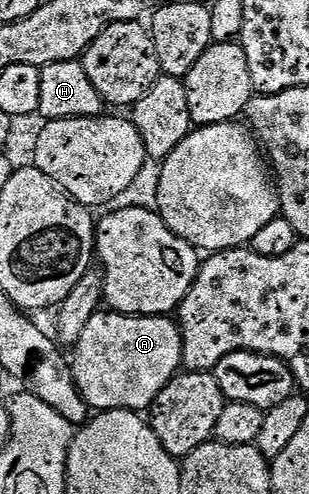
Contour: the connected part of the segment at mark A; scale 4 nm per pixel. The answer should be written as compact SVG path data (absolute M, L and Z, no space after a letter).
M104 309L94 313L88 321L82 336L74 346L73 353L74 378L78 390L90 408L97 412L128 410L142 413L149 410L160 391L178 375L183 366L182 330L175 320L166 315L143 317Z

